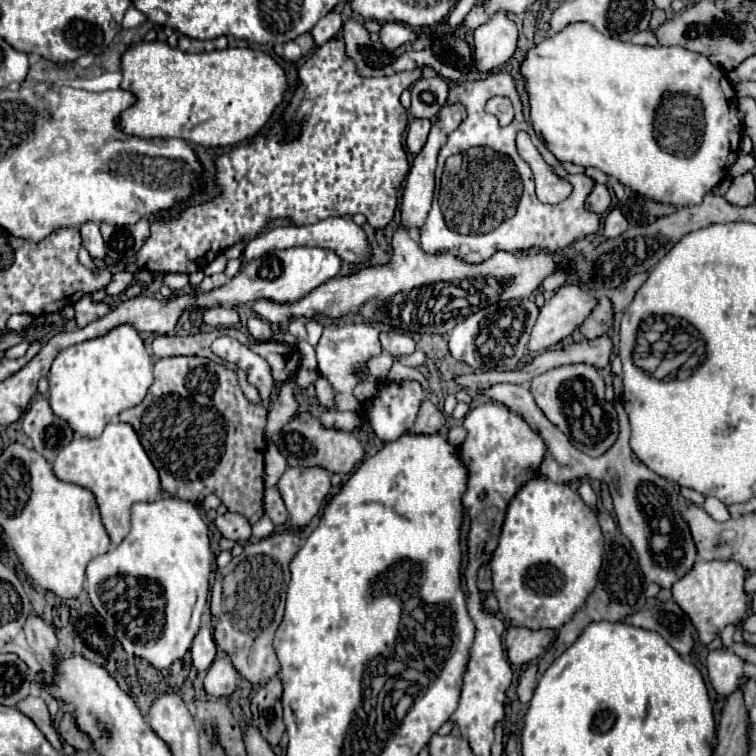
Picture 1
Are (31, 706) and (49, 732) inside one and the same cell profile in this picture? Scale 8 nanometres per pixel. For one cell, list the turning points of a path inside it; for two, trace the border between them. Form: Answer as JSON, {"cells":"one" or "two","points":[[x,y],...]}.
{"cells":"one","points":[[40,719]]}

